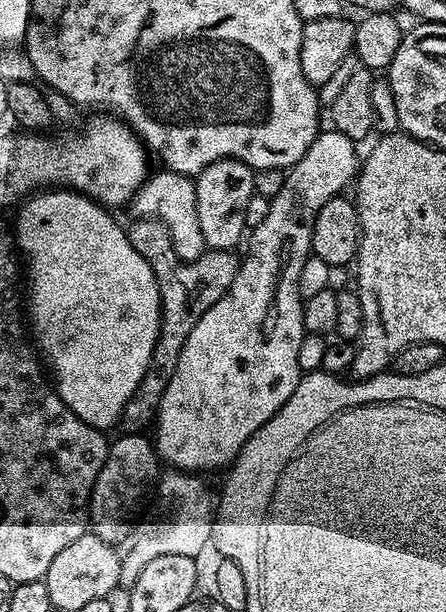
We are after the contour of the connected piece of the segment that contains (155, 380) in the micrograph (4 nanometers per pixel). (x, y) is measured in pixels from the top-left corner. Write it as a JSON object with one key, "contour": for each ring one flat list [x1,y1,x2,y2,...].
{"contour":[[137,218,132,222,134,224,128,225,127,228,129,241,131,246,135,246,135,250,139,250,139,254,143,254,143,258,147,258,147,262,157,279,159,294,161,295,161,329,155,342,153,363,149,365,147,374,139,382,135,394,131,394,131,398,123,406,119,421,120,427,125,427,122,429,126,433,141,434,146,431,145,427,148,424,150,427,156,421,157,407,163,398,163,390,167,386,171,374,175,374,175,366,179,362,179,354,183,354,183,342,187,342,187,334,191,334,191,330,195,330,195,322,199,322,199,318,203,318,203,314,207,314,207,310,211,310,211,306,215,306,215,302,219,302,219,298,223,298,226,292,228,292,231,282,237,273,239,260,238,257,233,257,234,253,229,250,207,250,197,260,181,260,175,254,173,243,171,242,171,234,165,224,160,224,158,220,146,220,144,218]]}

